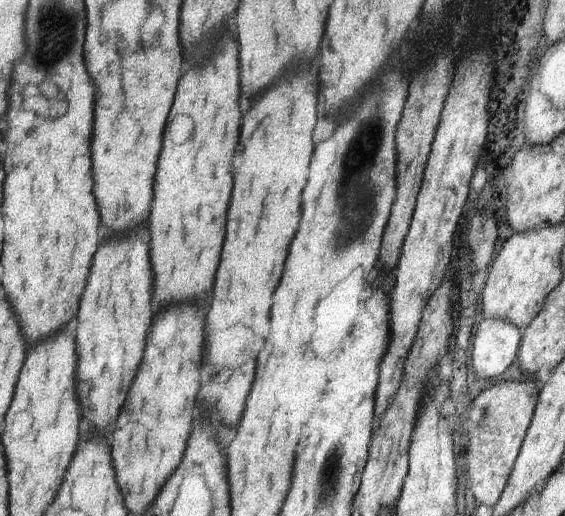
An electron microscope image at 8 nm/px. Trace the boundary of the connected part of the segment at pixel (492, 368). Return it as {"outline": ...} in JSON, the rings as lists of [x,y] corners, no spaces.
{"outline":[[[483,319],[476,327],[470,348],[470,364],[476,379],[500,378],[517,358],[522,329],[507,319]]]}

